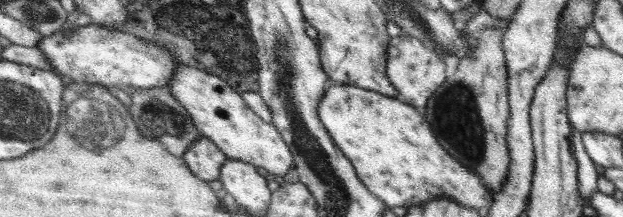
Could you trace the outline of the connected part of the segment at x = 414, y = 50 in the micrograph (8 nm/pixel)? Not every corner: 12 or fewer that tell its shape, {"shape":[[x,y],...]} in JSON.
{"shape":[[402,34],[388,48],[397,99],[422,110],[443,86],[445,64]]}

